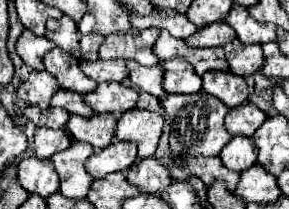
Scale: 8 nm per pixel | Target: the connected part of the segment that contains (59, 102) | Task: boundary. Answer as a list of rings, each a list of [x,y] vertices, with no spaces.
[[[58,90],[54,96],[52,96],[52,102],[50,102],[52,108],[64,108],[68,110],[70,114],[78,114],[78,116],[84,116],[84,118],[92,118],[94,116],[94,110],[82,100],[82,94],[78,92],[72,92],[72,90]]]

